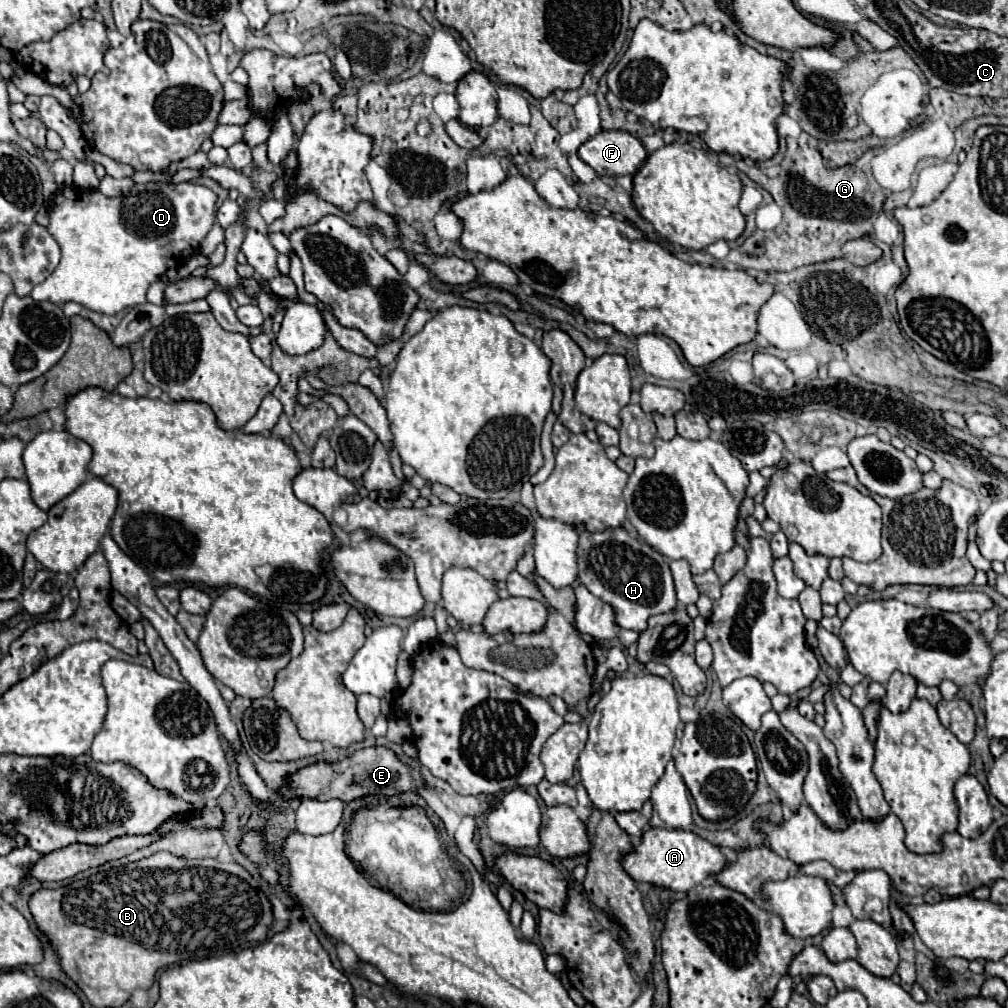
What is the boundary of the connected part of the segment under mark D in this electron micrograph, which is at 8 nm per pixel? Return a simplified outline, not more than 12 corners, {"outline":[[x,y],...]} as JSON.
{"outline":[[58,190],[62,260],[30,296],[102,314],[144,304],[198,254],[212,190]]}

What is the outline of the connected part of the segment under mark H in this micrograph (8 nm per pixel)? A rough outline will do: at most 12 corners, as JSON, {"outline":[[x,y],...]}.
{"outline":[[622,526],[578,532],[578,580],[642,632],[676,608],[666,560]]}

